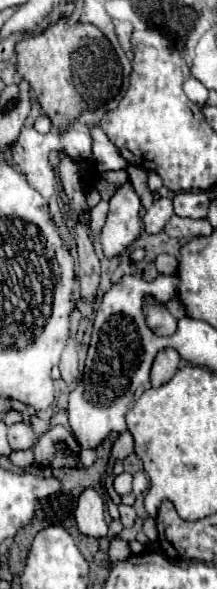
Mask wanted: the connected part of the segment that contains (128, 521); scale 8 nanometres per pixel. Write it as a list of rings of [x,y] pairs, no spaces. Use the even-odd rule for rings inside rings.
[[[124,503],[118,505],[118,511],[120,511],[120,521],[122,521],[122,525],[124,525],[124,527],[130,527],[130,525],[134,523],[134,519],[136,519],[136,511],[134,511],[130,505],[124,505]]]

